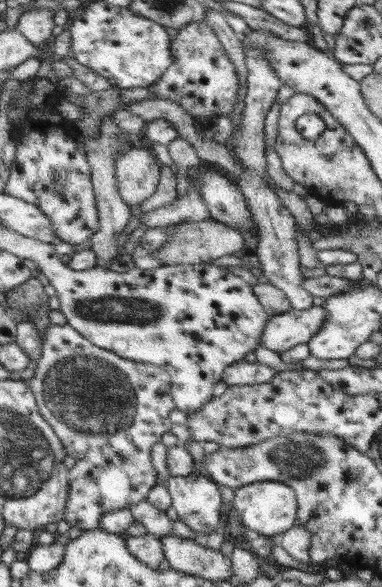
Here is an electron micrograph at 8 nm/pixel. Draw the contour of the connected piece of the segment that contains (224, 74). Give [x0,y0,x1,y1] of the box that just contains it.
[149,22,239,122]

